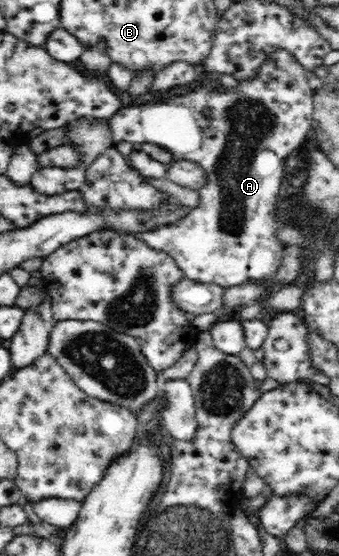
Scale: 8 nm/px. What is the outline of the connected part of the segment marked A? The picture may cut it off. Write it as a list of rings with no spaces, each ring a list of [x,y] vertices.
[[[274,49],[266,55],[266,59],[262,61],[258,69],[254,71],[253,75],[249,78],[245,78],[245,81],[239,81],[237,89],[235,91],[225,91],[223,84],[215,85],[201,85],[201,87],[193,87],[189,89],[189,93],[181,93],[181,95],[175,95],[175,97],[153,97],[149,103],[141,103],[141,105],[127,105],[127,107],[121,107],[118,113],[115,113],[110,118],[110,128],[113,136],[113,145],[117,142],[131,142],[132,144],[142,144],[149,142],[166,149],[177,160],[187,160],[198,163],[206,173],[205,185],[202,185],[198,190],[199,201],[191,206],[191,209],[187,216],[182,217],[176,223],[171,223],[169,226],[163,226],[160,228],[155,227],[151,231],[131,233],[126,230],[125,233],[129,233],[131,237],[136,237],[143,244],[147,244],[151,249],[157,249],[159,252],[166,253],[169,257],[172,257],[178,268],[184,273],[185,278],[189,278],[195,282],[213,283],[220,285],[221,287],[233,287],[239,284],[261,284],[262,287],[272,288],[272,285],[276,281],[276,273],[280,269],[280,265],[283,263],[285,247],[279,240],[279,222],[277,218],[277,201],[279,201],[279,191],[281,191],[281,183],[283,183],[284,168],[283,162],[285,158],[294,149],[298,149],[299,145],[305,141],[309,129],[312,129],[312,116],[314,113],[313,95],[309,83],[307,82],[308,70],[301,62],[297,61],[295,55],[286,49]]]

